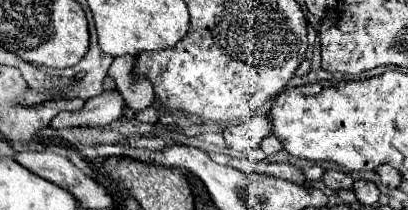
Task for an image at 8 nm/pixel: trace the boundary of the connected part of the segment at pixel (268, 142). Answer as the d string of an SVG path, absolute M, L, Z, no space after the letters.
M267 136L267 138L261 142L261 150L263 150L267 156L271 156L271 154L277 154L281 148L283 148L283 144L279 142L279 138L275 140L273 136Z

